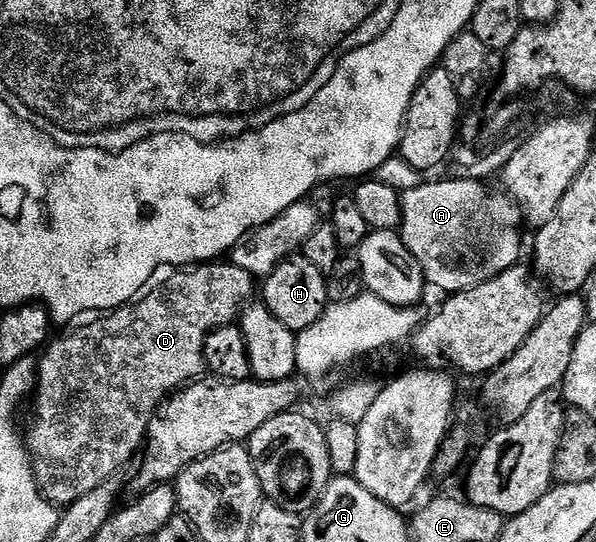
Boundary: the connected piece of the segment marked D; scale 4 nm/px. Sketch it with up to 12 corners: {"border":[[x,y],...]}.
{"border":[[183,267],[51,339],[26,451],[69,506],[139,455],[256,296]]}

